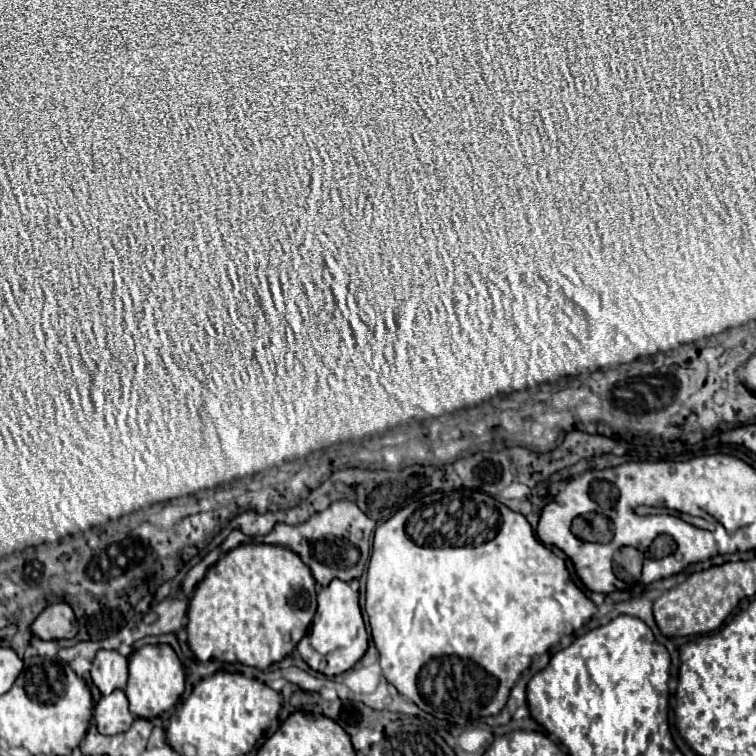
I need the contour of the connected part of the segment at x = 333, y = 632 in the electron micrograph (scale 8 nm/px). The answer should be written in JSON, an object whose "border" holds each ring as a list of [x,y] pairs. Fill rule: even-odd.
{"border":[[[331,581],[317,595],[317,613],[305,637],[299,641],[297,651],[301,659],[315,671],[323,675],[339,675],[351,669],[367,651],[370,637],[367,637],[365,623],[359,609],[359,597],[345,581]]]}

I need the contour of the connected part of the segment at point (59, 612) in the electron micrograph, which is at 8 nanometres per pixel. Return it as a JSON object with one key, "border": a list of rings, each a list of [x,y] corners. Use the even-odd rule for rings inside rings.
{"border":[[[53,603],[45,607],[31,623],[31,633],[43,641],[73,639],[77,635],[77,621],[67,603]]]}

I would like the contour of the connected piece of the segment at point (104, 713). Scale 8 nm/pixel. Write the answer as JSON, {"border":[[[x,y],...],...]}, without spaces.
{"border":[[[115,689],[115,693],[103,697],[95,705],[95,721],[99,733],[103,735],[125,733],[131,727],[135,717],[129,711],[129,701],[121,689]]]}

